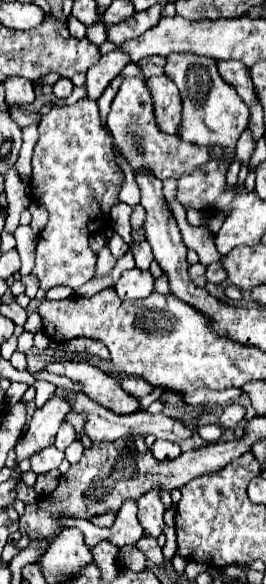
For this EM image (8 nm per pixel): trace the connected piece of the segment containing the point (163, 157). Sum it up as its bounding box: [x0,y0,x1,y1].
[107,77,223,179]

